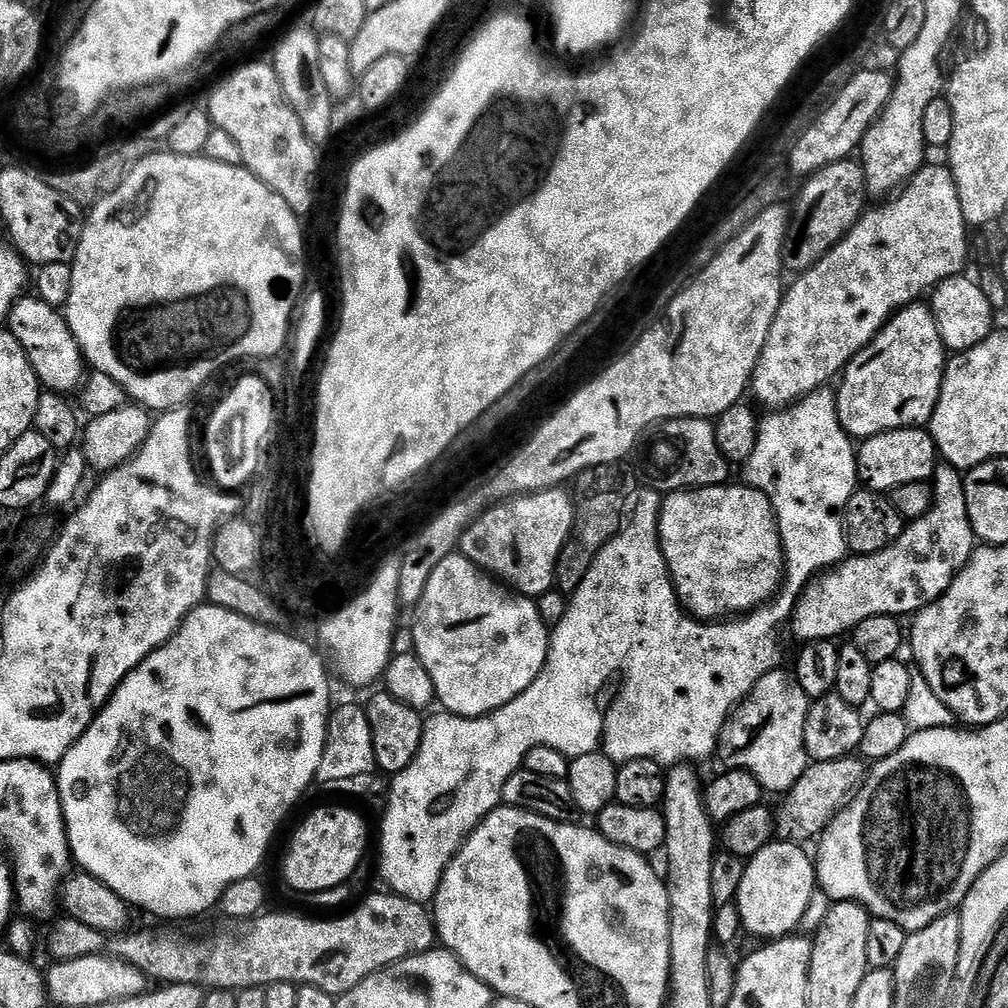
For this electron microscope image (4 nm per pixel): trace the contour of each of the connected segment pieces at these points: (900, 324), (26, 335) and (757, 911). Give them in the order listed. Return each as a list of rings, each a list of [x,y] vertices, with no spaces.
[[[924,302],[907,304],[851,360],[839,377],[840,388],[837,387],[835,393],[841,426],[853,438],[867,438],[900,428],[927,425],[940,397],[945,367],[946,349],[931,307]]]
[[[24,294],[9,312],[6,327],[22,346],[34,374],[49,393],[69,394],[81,387],[85,379],[86,361],[80,344],[70,330],[65,313],[59,307],[48,305],[36,294]]]
[[[773,842],[758,850],[747,861],[744,873],[740,876],[740,885],[736,888],[734,903],[740,911],[742,928],[745,933],[754,932],[764,938],[777,938],[795,933],[800,925],[800,919],[806,914],[811,896],[818,891],[816,883],[816,866],[811,855],[803,852],[796,842]]]

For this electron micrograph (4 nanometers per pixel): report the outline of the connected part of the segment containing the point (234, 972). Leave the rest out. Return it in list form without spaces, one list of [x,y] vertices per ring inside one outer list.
[[[383,890],[384,892],[376,892],[373,896],[368,896],[360,905],[357,906],[353,912],[348,912],[345,916],[336,916],[333,920],[311,920],[308,916],[295,916],[292,912],[272,912],[261,914],[251,920],[243,922],[232,922],[221,930],[218,936],[212,936],[209,940],[191,940],[188,936],[179,936],[176,932],[164,932],[159,936],[156,932],[134,932],[129,931],[127,934],[116,934],[109,939],[103,932],[99,932],[92,926],[88,926],[84,922],[73,920],[71,918],[63,918],[52,928],[52,933],[48,936],[48,952],[53,957],[53,961],[59,962],[61,960],[73,960],[74,958],[86,958],[87,956],[99,956],[106,949],[107,955],[119,956],[120,959],[130,962],[134,966],[138,966],[138,970],[142,970],[144,975],[156,982],[163,982],[165,985],[169,984],[196,984],[201,990],[239,990],[242,988],[258,988],[263,989],[265,986],[278,983],[290,983],[297,986],[308,985],[310,987],[318,987],[326,994],[339,998],[344,996],[350,990],[354,990],[354,986],[358,986],[367,976],[373,976],[374,973],[380,972],[383,968],[389,968],[392,964],[397,964],[399,960],[404,960],[408,956],[415,956],[417,952],[427,952],[437,943],[438,937],[436,934],[436,925],[434,923],[434,916],[425,905],[419,904],[416,901],[411,901],[408,897],[397,895],[391,890]]]

